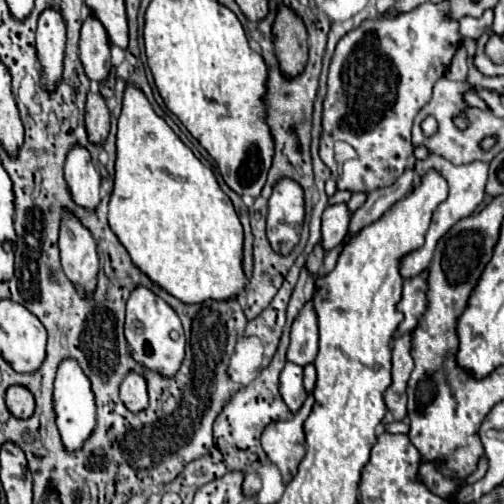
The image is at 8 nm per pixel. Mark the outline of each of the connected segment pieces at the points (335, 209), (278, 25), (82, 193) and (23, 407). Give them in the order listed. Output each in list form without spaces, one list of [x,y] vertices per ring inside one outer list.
[[[335,204],[325,208],[321,218],[321,246],[325,252],[343,242],[349,228],[349,220],[351,212],[347,210],[347,204]]]
[[[281,6],[273,24],[273,46],[281,74],[291,80],[299,76],[307,64],[307,30],[295,12]]]
[[[75,146],[65,162],[65,182],[77,206],[95,210],[99,204],[99,172],[85,148]]]
[[[11,386],[7,390],[7,398],[5,398],[5,404],[9,408],[9,412],[15,416],[15,418],[29,418],[33,414],[33,408],[35,408],[35,400],[33,400],[33,394],[23,388],[23,386]]]

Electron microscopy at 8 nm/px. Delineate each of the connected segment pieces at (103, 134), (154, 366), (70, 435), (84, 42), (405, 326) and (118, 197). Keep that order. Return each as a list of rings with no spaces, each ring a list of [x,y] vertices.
[[[99,92],[87,94],[85,128],[89,134],[89,142],[93,142],[97,146],[101,146],[109,136],[109,108]]]
[[[145,286],[135,288],[127,300],[125,340],[131,348],[131,356],[135,358],[135,362],[139,362],[143,368],[155,370],[165,378],[175,376],[185,358],[185,336],[179,316],[167,302],[163,302]]]
[[[63,360],[57,376],[55,376],[55,390],[53,390],[53,410],[55,410],[55,424],[59,428],[61,442],[67,452],[79,450],[89,434],[95,428],[95,396],[91,392],[91,382],[79,368],[75,360]]]
[[[89,16],[83,22],[81,40],[79,40],[79,58],[89,80],[103,84],[109,78],[111,46],[109,46],[105,28],[93,16]]]
[[[427,272],[419,274],[417,278],[405,280],[403,298],[399,300],[399,312],[403,312],[405,318],[399,324],[399,330],[395,332],[395,338],[403,336],[403,334],[409,334],[417,326],[417,322],[419,322],[421,314],[425,312],[425,306],[427,306],[425,292],[427,292]]]
[[[127,86],[117,130],[115,184],[109,200],[109,226],[125,246],[131,262],[139,266],[151,282],[183,304],[205,300],[225,302],[237,298],[245,288],[243,272],[243,226],[227,194],[219,188],[215,174],[205,168],[179,136],[159,118],[149,100],[135,86]]]

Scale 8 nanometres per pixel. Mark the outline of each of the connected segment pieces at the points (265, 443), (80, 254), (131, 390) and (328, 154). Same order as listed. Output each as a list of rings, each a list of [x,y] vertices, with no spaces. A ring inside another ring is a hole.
[[[309,394],[303,408],[291,420],[267,426],[267,430],[261,436],[261,446],[267,458],[279,468],[283,484],[289,484],[293,480],[293,476],[297,474],[297,466],[305,456],[303,422],[311,412],[313,402],[313,394]]]
[[[63,212],[63,224],[61,224],[61,234],[59,234],[59,248],[61,248],[61,266],[65,276],[79,288],[85,290],[85,294],[93,294],[97,286],[97,270],[99,270],[99,258],[97,258],[97,246],[91,236],[91,232],[69,212]]]
[[[131,372],[123,384],[121,384],[121,402],[131,410],[131,412],[141,412],[147,408],[147,384],[145,380]]]
[[[425,2],[411,12],[401,12],[395,16],[381,14],[361,22],[361,26],[349,30],[339,42],[331,58],[329,78],[327,78],[327,96],[323,100],[323,130],[319,156],[331,168],[337,190],[351,192],[373,192],[377,188],[391,186],[405,168],[415,166],[413,144],[411,144],[411,124],[415,114],[431,100],[433,84],[445,76],[451,58],[461,46],[459,22],[449,16],[449,2]],[[337,140],[351,144],[359,158],[343,164],[343,174],[337,174],[337,162],[333,156],[333,146]]]

